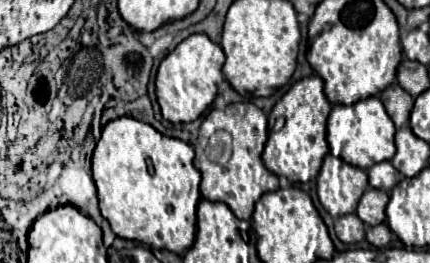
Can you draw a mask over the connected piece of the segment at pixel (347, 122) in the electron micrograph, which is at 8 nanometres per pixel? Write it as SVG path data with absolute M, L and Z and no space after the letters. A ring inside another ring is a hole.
M375 96L359 100L351 106L337 104L333 106L329 120L327 120L327 142L333 156L343 158L347 164L353 164L357 168L371 168L383 160L391 160L395 154L395 126L391 118L387 116L383 102Z

